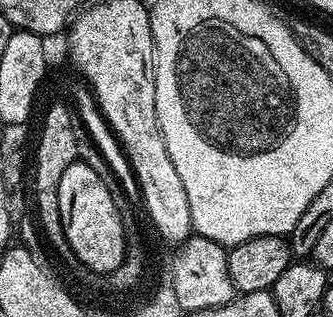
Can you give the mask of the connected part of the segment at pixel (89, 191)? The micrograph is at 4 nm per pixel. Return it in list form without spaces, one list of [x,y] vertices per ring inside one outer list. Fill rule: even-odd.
[[[75,162],[64,170],[59,180],[59,217],[62,218],[67,244],[74,250],[79,263],[84,265],[86,272],[102,277],[113,274],[125,259],[127,242],[125,231],[127,225],[119,217],[119,209],[115,209],[115,200],[103,185],[91,165]]]

